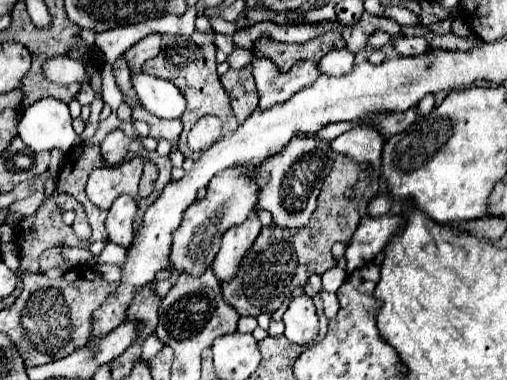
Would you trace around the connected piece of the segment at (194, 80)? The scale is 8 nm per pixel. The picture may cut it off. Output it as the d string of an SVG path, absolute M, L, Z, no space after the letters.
M195 31L191 37L171 37L165 35L163 37L163 45L161 45L161 53L153 59L149 59L143 65L143 71L149 75L155 75L159 79L169 79L171 83L175 81L175 85L181 89L183 97L187 101L185 113L179 117L179 121L183 123L183 133L179 137L178 149L188 156L191 150L187 146L187 131L193 127L193 123L203 117L203 115L217 115L223 123L223 135L229 135L231 131L235 131L235 127L239 125L233 111L231 111L231 103L229 103L229 95L225 93L225 89L221 87L219 75L215 71L215 45L211 43L211 35L203 35L199 31Z

